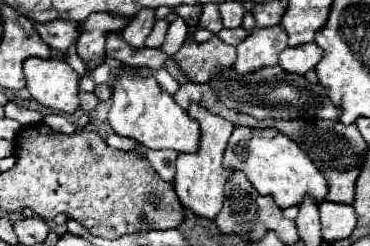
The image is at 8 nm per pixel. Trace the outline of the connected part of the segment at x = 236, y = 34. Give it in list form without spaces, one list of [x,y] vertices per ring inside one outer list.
[[[240,26],[240,28],[234,28],[234,30],[228,30],[228,28],[220,30],[222,42],[226,42],[226,44],[230,44],[230,46],[238,46],[246,36],[248,36],[248,30],[244,30],[242,26]]]

